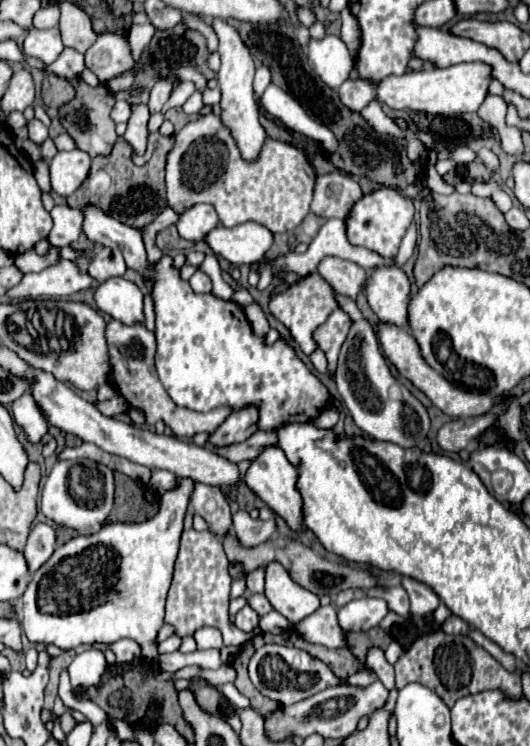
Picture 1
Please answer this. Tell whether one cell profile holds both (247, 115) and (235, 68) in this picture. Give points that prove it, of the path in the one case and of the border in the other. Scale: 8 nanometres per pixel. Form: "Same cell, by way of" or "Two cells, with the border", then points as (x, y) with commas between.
Same cell, by way of (241, 92)

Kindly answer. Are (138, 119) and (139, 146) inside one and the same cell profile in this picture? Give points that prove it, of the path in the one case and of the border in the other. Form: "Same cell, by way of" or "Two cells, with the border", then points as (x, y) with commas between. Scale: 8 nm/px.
Same cell, by way of (141, 133)

